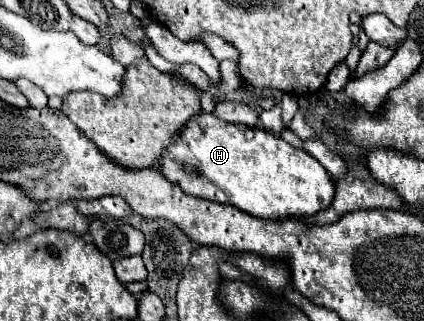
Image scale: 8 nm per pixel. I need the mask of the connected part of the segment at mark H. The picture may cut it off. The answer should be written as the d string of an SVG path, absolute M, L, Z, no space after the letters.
M205 112L191 116L187 120L183 132L173 138L173 144L169 148L163 150L163 154L157 158L157 164L153 164L153 168L161 170L163 176L171 184L177 184L185 194L213 200L219 204L231 204L241 208L247 214L265 220L285 220L285 218L317 214L319 210L331 206L333 190L335 190L331 174L303 148L293 148L277 134L271 134L267 130L247 128L243 124L231 124Z

